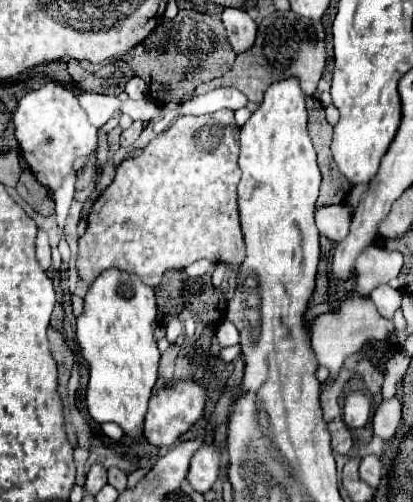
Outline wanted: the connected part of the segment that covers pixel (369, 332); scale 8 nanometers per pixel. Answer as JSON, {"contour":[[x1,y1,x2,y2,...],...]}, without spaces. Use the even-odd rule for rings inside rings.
{"contour":[[348,297,338,305,338,309,330,313,322,313,314,317,312,323,312,347,318,355,318,363,330,369,330,379,334,379,346,357,356,353,368,339,388,339,394,331,394,323,378,315,374,303,368,297]]}

